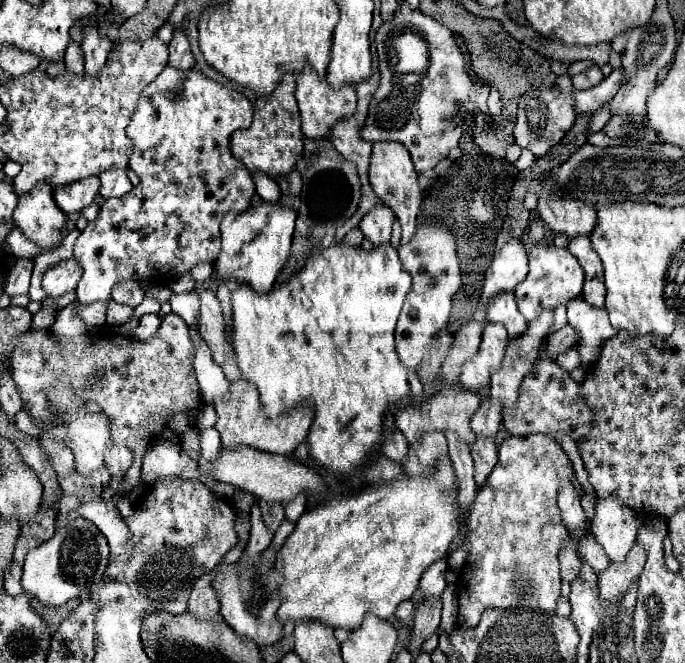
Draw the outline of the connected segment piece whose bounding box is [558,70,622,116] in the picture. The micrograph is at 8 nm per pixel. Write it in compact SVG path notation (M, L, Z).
M612 70L600 82L600 86L594 86L594 88L588 88L588 90L576 90L568 75L561 75L558 78L560 90L564 90L566 94L570 94L574 98L574 110L576 110L578 116L592 114L598 108L602 108L604 104L608 104L612 100L612 96L618 92L620 84L622 84L622 70Z

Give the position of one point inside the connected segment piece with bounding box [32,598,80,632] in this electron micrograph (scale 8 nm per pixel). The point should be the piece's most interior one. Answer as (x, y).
(53, 616)

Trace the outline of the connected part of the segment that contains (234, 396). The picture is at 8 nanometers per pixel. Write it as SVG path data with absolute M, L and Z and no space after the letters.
M246 380L232 382L230 392L224 398L216 400L214 408L216 408L216 414L218 414L216 430L220 432L222 448L226 448L226 450L234 450L238 444L244 444L244 446L250 446L250 448L256 448L256 450L262 450L262 452L290 456L296 450L296 446L300 442L304 442L304 438L308 436L310 424L314 420L314 408L310 408L306 404L296 406L296 408L288 410L286 414L280 414L278 418L264 416L256 386L248 384Z

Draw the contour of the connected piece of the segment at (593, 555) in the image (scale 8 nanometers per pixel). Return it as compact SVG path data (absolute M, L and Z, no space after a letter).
M592 534L584 536L584 540L578 542L578 558L584 560L596 574L604 572L610 564L608 556L604 556L604 550L600 548L600 544L596 544L596 538Z

